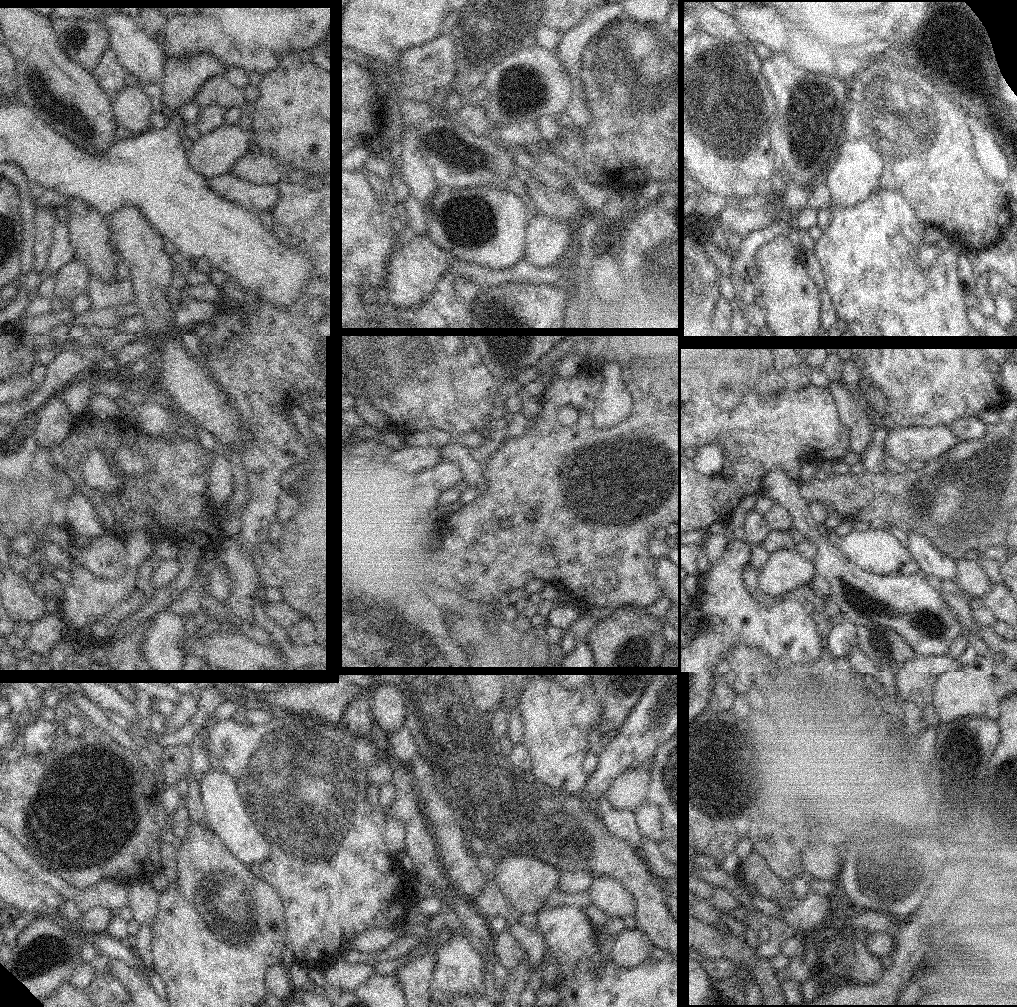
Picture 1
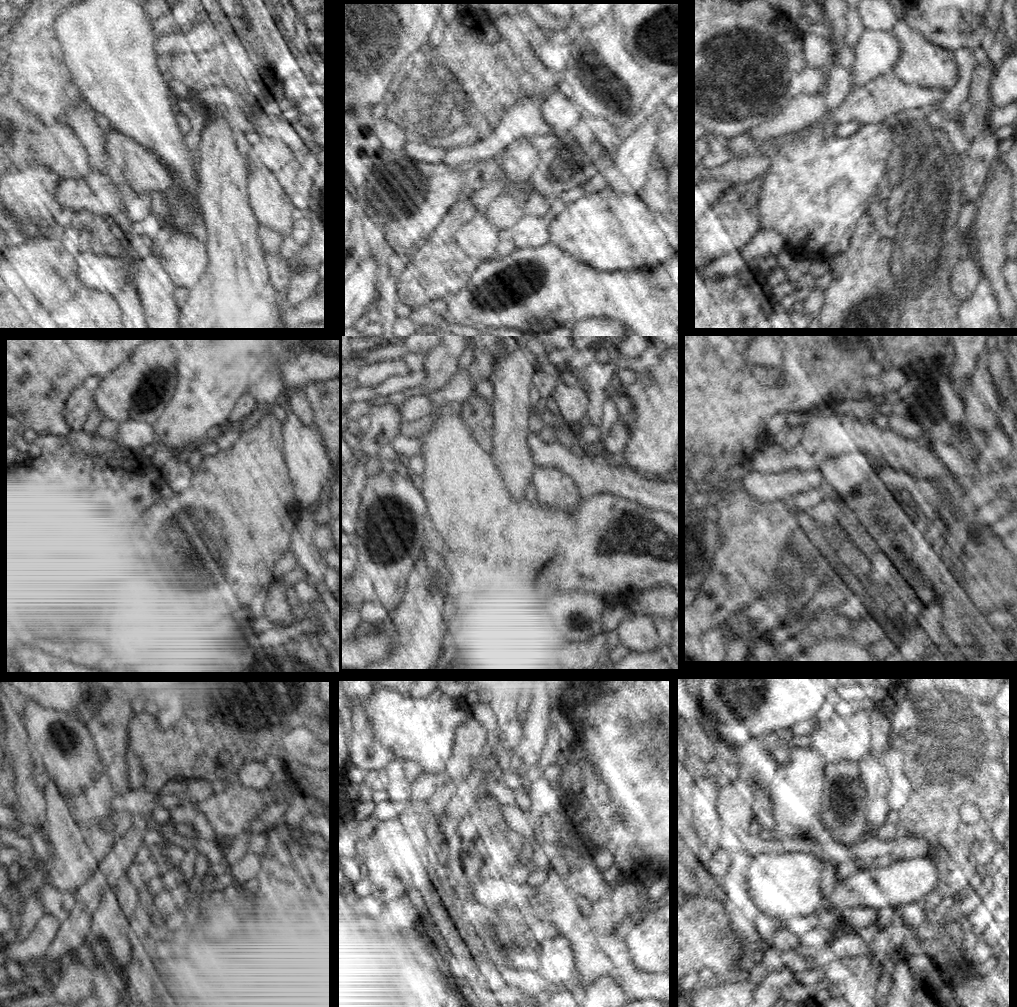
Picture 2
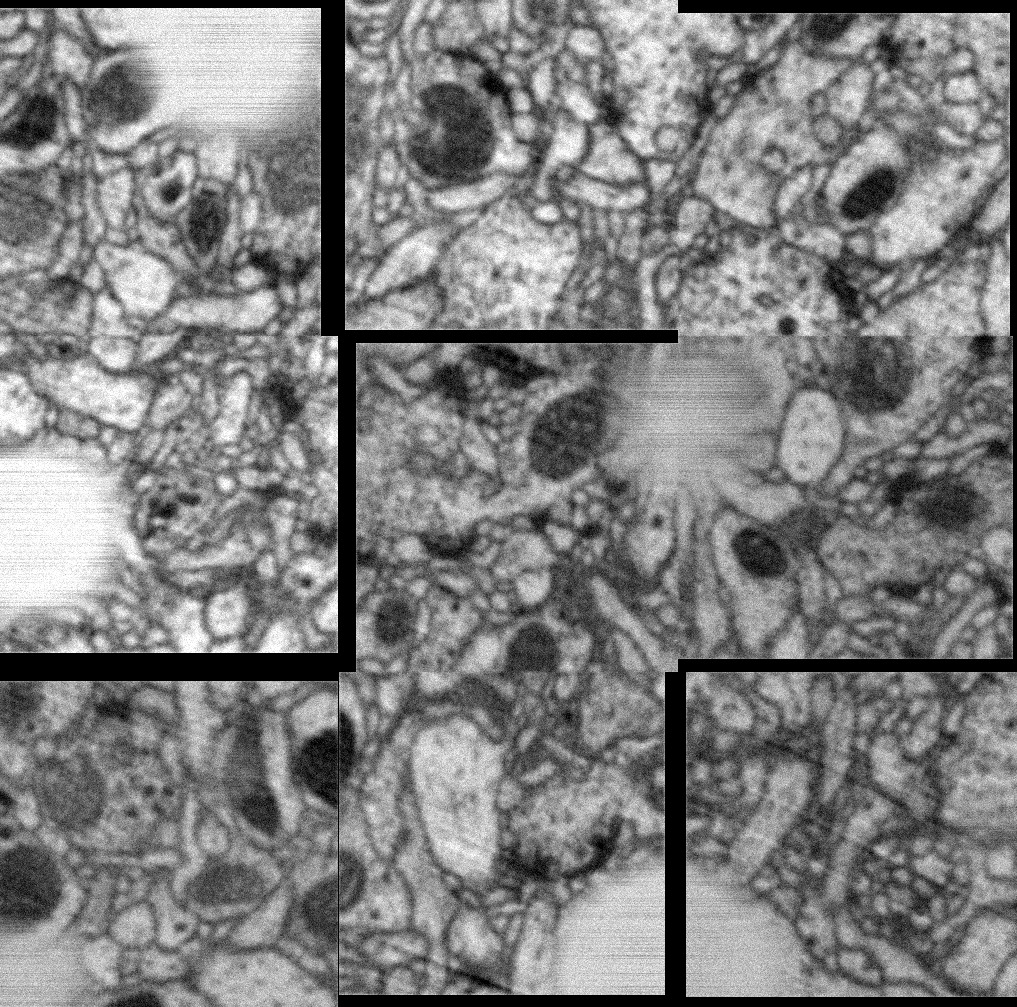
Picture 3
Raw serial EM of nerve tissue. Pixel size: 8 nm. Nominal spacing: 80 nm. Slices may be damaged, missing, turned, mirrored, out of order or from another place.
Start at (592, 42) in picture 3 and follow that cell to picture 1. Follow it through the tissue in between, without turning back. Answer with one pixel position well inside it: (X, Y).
(629, 948)

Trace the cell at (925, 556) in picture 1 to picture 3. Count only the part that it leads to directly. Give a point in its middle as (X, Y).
(109, 335)

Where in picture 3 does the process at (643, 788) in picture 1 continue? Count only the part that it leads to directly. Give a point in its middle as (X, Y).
(476, 196)

